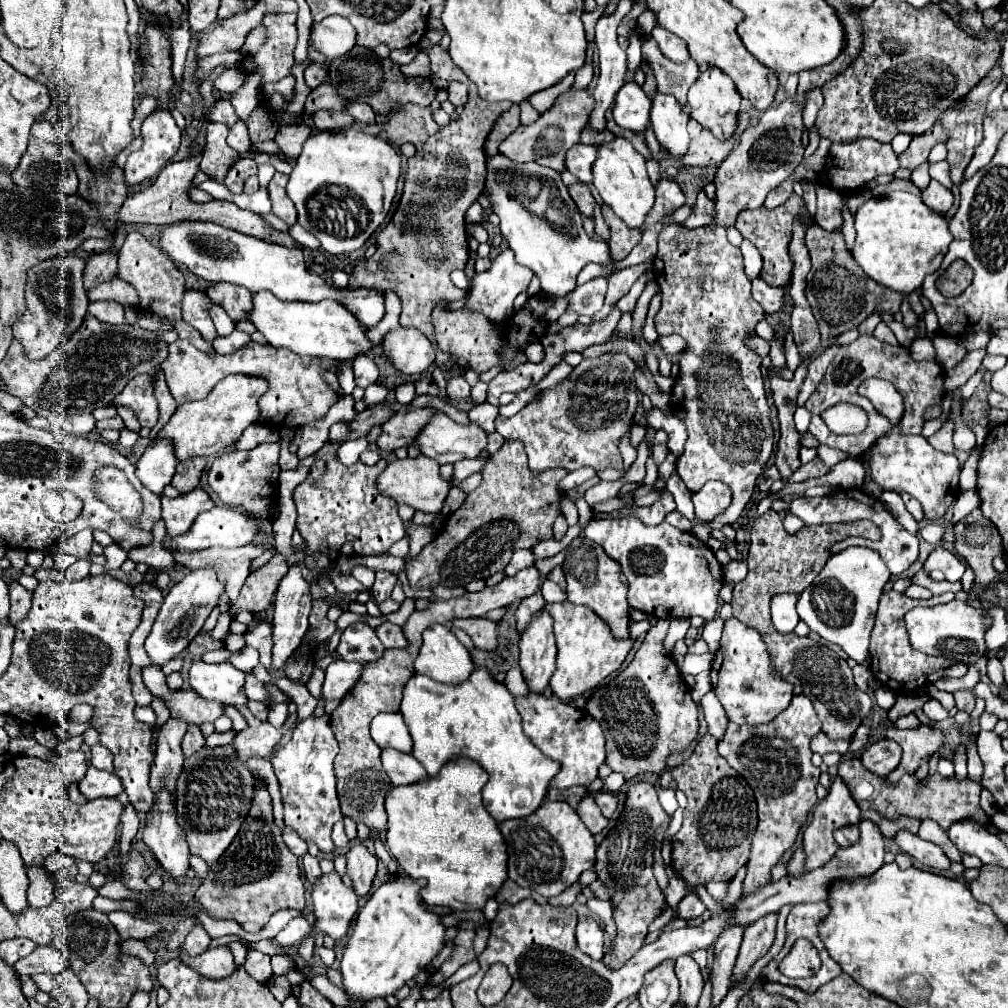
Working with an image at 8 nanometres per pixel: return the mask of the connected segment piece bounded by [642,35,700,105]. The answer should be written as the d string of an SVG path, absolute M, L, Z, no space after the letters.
M642 35L642 57L650 63L656 81L658 81L658 91L664 93L672 93L680 105L686 105L686 93L690 89L690 85L698 79L698 65L694 63L694 59L690 59L688 63L672 63L670 59L666 59L658 45L654 43L654 39L650 35Z

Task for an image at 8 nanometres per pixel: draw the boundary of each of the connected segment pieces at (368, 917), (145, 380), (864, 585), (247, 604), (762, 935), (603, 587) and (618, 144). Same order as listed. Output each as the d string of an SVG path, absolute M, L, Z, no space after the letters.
M396 875L366 897L364 907L358 911L352 935L344 947L344 957L340 961L344 993L350 997L350 1001L366 1003L376 997L394 995L398 989L408 985L408 981L416 979L416 975L422 969L426 969L430 961L442 951L446 927L440 915L426 909L426 905L420 899L420 891L422 891L422 881Z
M138 375L134 377L122 393L118 393L112 401L112 405L126 405L136 411L142 427L154 427L158 421L158 405L152 395L152 377L150 375Z
M848 547L832 555L824 569L814 577L814 583L802 591L798 599L798 615L814 633L840 645L856 663L864 663L870 659L868 639L874 627L878 599L888 581L890 571L876 551L866 547Z
M272 557L264 567L248 575L234 607L246 611L266 611L284 575L286 575L286 561L282 557Z
M770 913L754 923L750 923L744 931L744 941L730 977L730 987L738 987L746 981L748 971L754 967L754 963L768 953L772 947L776 935L776 915Z
M576 537L570 547L568 555L562 563L564 573L566 573L566 593L568 599L574 605L586 605L590 607L600 619L604 619L612 627L612 635L616 639L628 639L630 637L630 605L628 605L628 587L626 587L626 577L622 575L622 569L614 559L610 559L602 547L596 543L590 543L586 537Z
M614 137L612 141L594 145L598 151L598 159L594 161L592 185L598 189L602 201L612 207L612 211L628 225L628 227L642 227L644 217L654 205L654 185L650 183L646 171L646 159L632 147L632 143L624 137Z

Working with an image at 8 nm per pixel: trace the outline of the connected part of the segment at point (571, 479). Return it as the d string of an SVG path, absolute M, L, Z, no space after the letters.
M582 467L582 469L576 469L576 471L572 471L570 475L566 475L562 481L560 481L560 489L566 493L566 491L570 491L570 489L574 489L574 487L578 487L580 483L584 483L586 479L590 479L590 477L596 477L596 469L592 469L592 467Z

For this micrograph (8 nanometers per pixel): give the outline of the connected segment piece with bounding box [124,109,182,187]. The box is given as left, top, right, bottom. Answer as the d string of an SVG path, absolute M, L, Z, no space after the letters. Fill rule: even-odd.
M156 109L154 113L150 113L142 123L142 147L138 151L132 151L126 161L126 167L124 167L126 185L134 187L134 185L154 179L178 151L180 139L182 139L182 133L180 133L174 117L166 109Z

